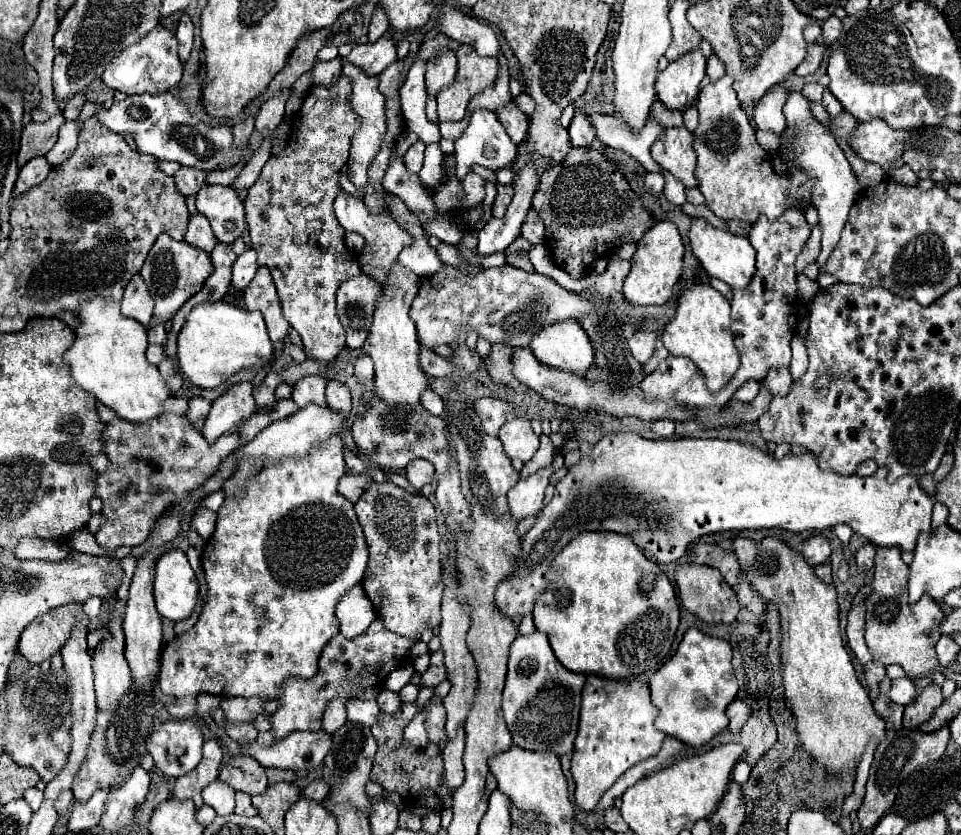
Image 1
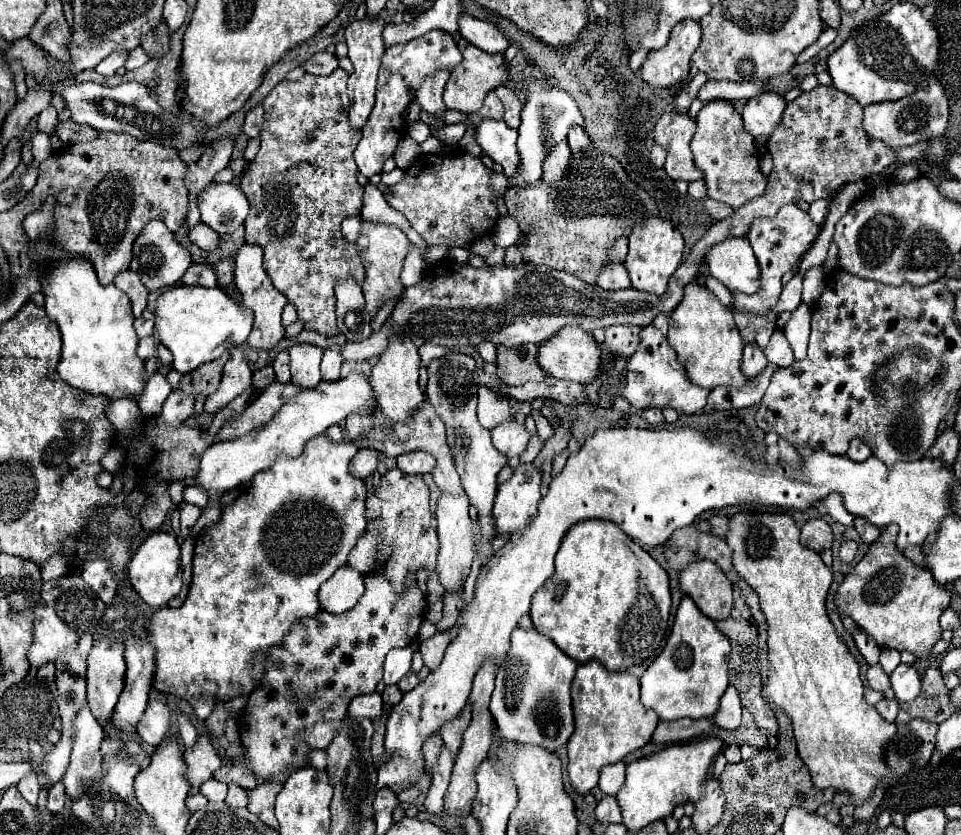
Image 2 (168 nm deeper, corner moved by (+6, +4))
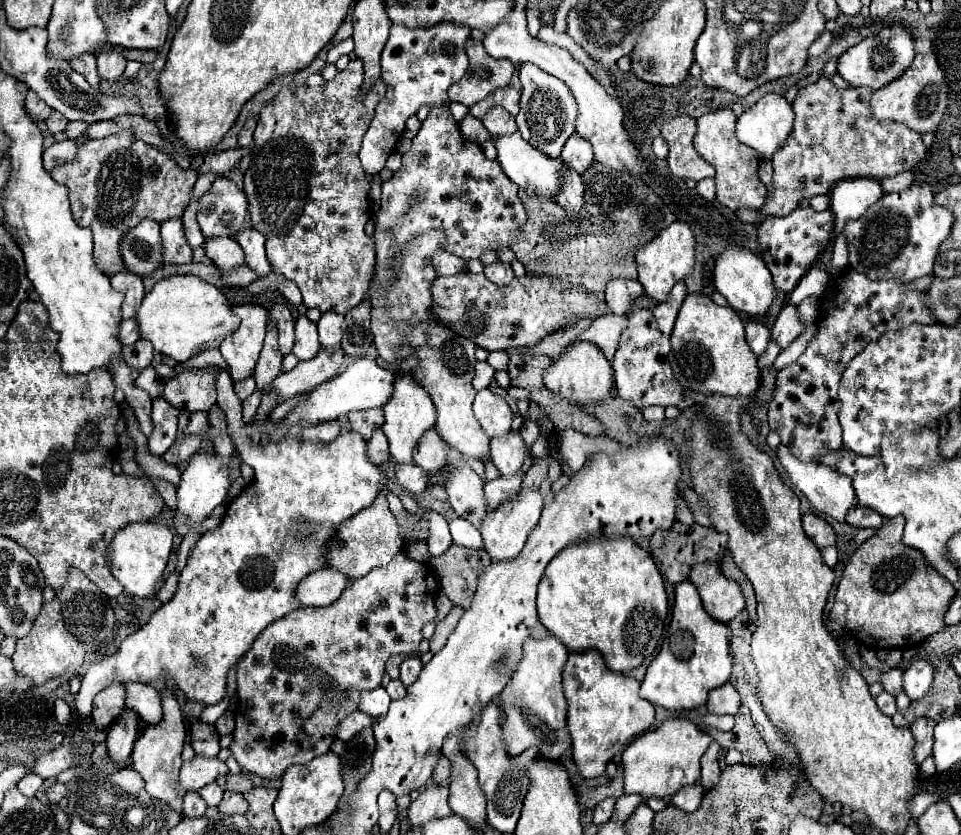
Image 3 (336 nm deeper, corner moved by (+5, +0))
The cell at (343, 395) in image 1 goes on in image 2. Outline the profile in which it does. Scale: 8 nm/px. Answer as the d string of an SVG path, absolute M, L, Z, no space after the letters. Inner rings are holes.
M340 346L326 348L324 350L324 358L322 358L322 366L320 366L322 380L324 382L336 382L340 378L340 364L342 364Z

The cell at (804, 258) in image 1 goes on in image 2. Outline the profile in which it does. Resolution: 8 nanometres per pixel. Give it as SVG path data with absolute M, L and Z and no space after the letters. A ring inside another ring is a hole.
M822 200L812 202L812 204L810 204L808 214L810 214L810 218L814 220L814 224L816 224L816 226L820 226L820 224L824 222L826 214L828 214L828 202L822 202Z

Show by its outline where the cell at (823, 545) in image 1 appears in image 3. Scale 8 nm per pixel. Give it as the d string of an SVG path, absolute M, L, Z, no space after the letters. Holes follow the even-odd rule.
M805 514L803 516L803 530L817 544L817 548L835 546L835 530L823 518L819 518L815 514Z

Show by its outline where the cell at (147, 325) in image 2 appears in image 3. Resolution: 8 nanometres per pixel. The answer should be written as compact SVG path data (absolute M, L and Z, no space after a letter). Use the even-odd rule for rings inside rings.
M123 320L119 324L119 332L117 332L117 338L121 344L135 344L139 340L139 330L135 326L135 320Z

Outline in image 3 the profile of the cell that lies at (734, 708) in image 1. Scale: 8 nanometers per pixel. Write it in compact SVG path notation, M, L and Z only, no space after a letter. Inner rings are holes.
M725 682L719 688L713 688L707 700L707 710L711 714L737 714L739 710L739 692L731 682Z

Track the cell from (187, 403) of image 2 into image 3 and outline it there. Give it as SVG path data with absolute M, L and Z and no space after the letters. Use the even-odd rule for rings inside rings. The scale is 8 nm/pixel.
M165 398L153 400L151 420L153 420L153 432L149 436L149 450L151 454L165 454L167 448L175 442L177 436L177 408L173 408Z

